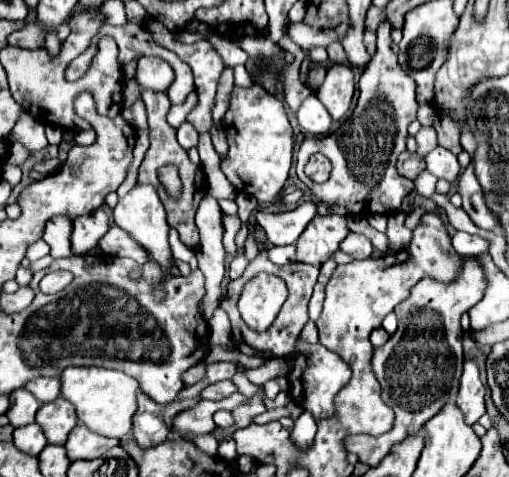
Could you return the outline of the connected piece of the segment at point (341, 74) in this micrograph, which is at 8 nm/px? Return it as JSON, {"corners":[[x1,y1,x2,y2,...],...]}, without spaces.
{"corners":[[331,64,327,76,317,90,317,98,329,110,333,120,339,120,353,100,353,70,347,64]]}

